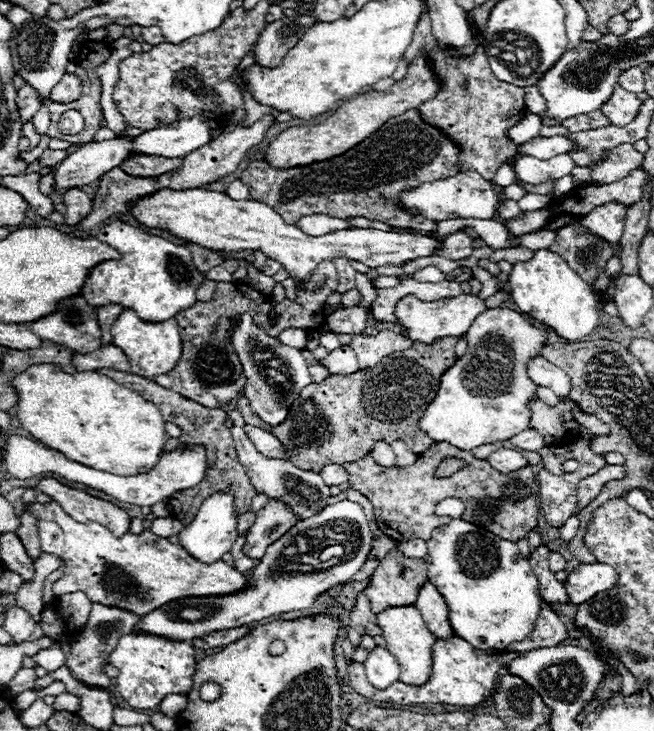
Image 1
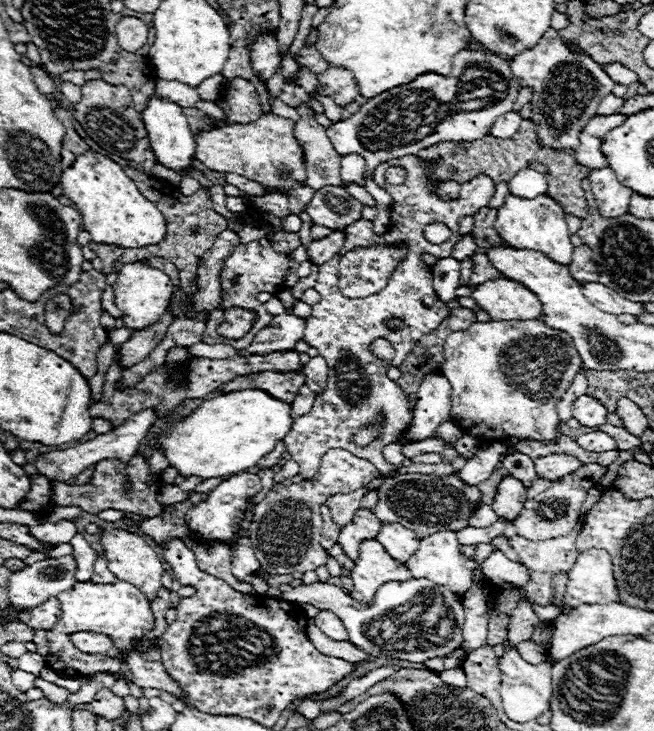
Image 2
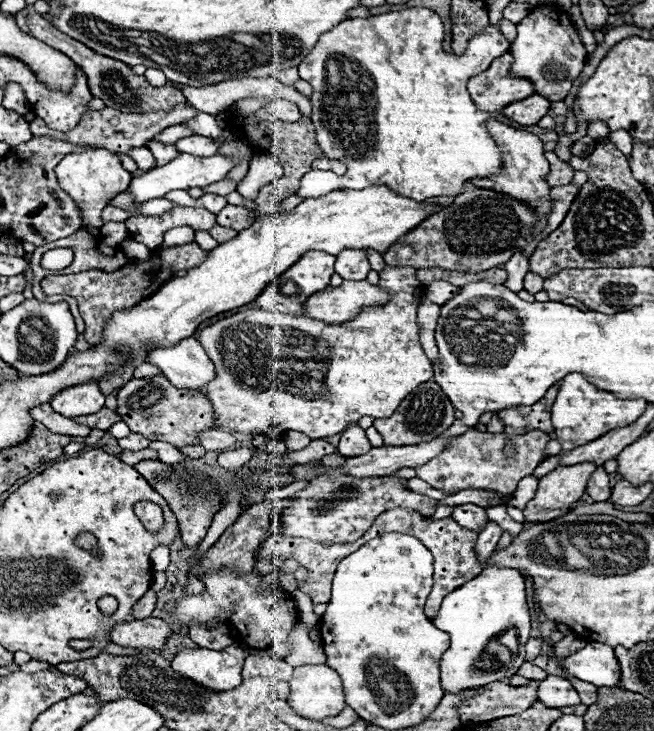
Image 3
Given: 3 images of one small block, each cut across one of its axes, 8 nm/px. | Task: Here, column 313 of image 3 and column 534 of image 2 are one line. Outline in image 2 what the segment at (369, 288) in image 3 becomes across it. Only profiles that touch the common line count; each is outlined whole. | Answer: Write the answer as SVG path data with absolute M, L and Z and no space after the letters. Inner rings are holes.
M496 278L482 282L472 288L472 298L492 320L532 320L542 316L538 298L514 280Z

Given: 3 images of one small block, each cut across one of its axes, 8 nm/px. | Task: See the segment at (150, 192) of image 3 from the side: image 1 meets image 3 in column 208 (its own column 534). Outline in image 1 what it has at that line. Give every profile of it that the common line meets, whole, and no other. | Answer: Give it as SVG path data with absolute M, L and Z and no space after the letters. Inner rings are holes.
M560 154L550 160L522 156L520 160L516 160L514 172L526 184L544 184L548 180L558 180L558 178L570 174L574 166L576 164L572 162L572 158L568 154Z

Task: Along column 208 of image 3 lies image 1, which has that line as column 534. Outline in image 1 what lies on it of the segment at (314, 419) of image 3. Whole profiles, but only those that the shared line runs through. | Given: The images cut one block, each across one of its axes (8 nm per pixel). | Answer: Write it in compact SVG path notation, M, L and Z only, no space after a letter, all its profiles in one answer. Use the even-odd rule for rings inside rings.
M490 308L470 326L466 340L468 350L442 374L438 394L418 426L434 442L450 442L460 450L474 450L482 444L506 442L530 428L532 412L528 402L538 398L538 384L528 378L526 368L530 358L540 356L548 332L532 326L518 310Z

